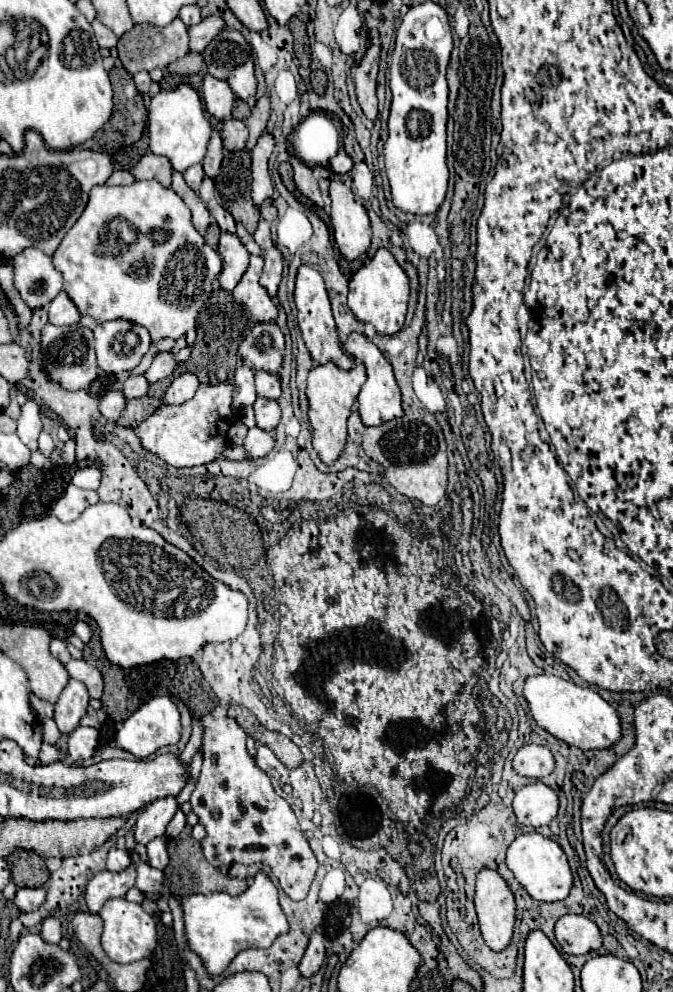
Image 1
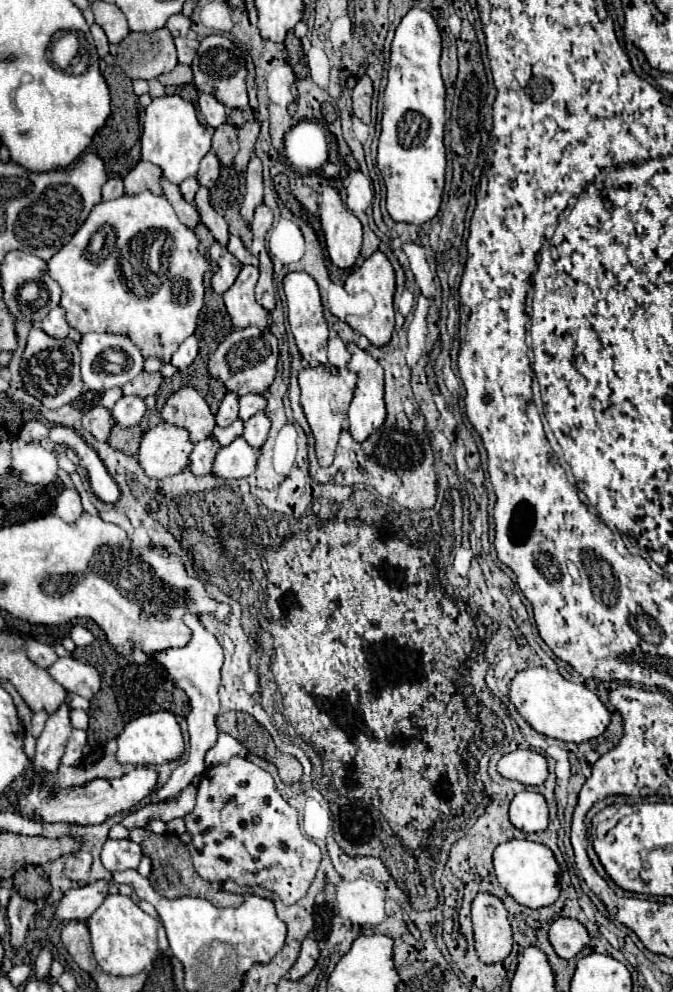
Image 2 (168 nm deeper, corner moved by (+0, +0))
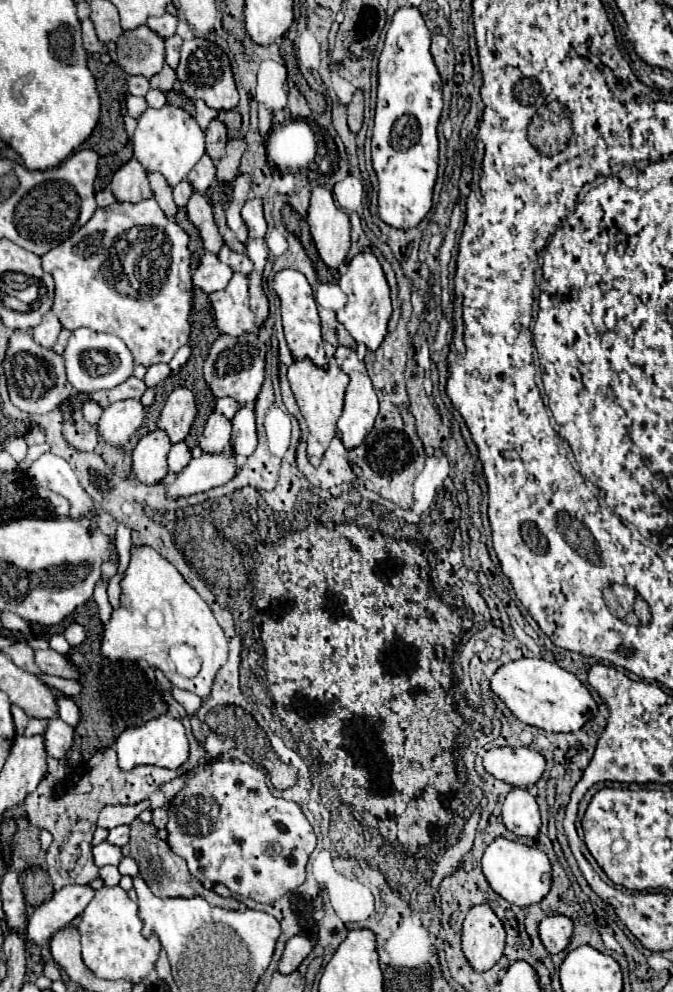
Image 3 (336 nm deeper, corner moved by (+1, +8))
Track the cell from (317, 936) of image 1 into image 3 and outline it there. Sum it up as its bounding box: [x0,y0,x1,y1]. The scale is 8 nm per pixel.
[278,935,312,975]

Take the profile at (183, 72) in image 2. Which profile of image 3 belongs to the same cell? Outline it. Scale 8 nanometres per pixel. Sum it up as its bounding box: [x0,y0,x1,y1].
[150,65,178,91]

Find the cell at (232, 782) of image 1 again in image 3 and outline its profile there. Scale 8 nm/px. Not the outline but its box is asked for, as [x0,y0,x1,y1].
[166,759,316,903]

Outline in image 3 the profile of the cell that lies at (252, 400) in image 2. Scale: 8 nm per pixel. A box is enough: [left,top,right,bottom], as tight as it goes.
[216,397,242,419]

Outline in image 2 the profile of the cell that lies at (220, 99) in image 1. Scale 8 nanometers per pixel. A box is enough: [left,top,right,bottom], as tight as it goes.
[199,93,227,129]

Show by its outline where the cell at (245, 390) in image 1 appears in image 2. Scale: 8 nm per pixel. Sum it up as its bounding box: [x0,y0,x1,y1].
[217,393,239,427]

